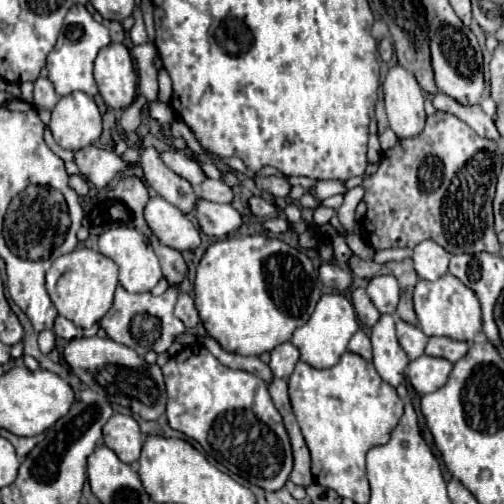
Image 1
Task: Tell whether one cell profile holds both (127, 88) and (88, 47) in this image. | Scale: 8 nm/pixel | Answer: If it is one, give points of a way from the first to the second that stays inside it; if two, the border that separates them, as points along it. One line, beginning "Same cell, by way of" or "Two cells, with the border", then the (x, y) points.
Two cells, with the border (98, 93), (97, 83), (95, 82), (93, 76), (94, 61), (97, 57), (97, 54), (99, 53), (99, 50), (106, 48), (110, 43), (112, 43)

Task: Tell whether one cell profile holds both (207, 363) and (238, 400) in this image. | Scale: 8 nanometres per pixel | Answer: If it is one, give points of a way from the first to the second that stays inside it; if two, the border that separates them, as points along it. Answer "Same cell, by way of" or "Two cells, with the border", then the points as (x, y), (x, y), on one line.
Same cell, by way of (237, 403)

